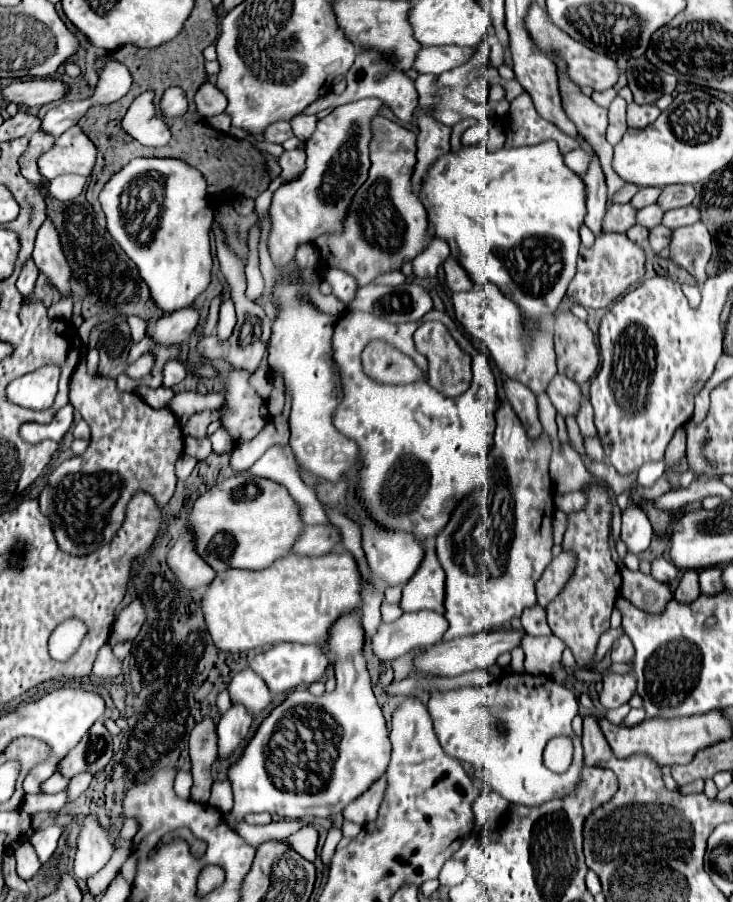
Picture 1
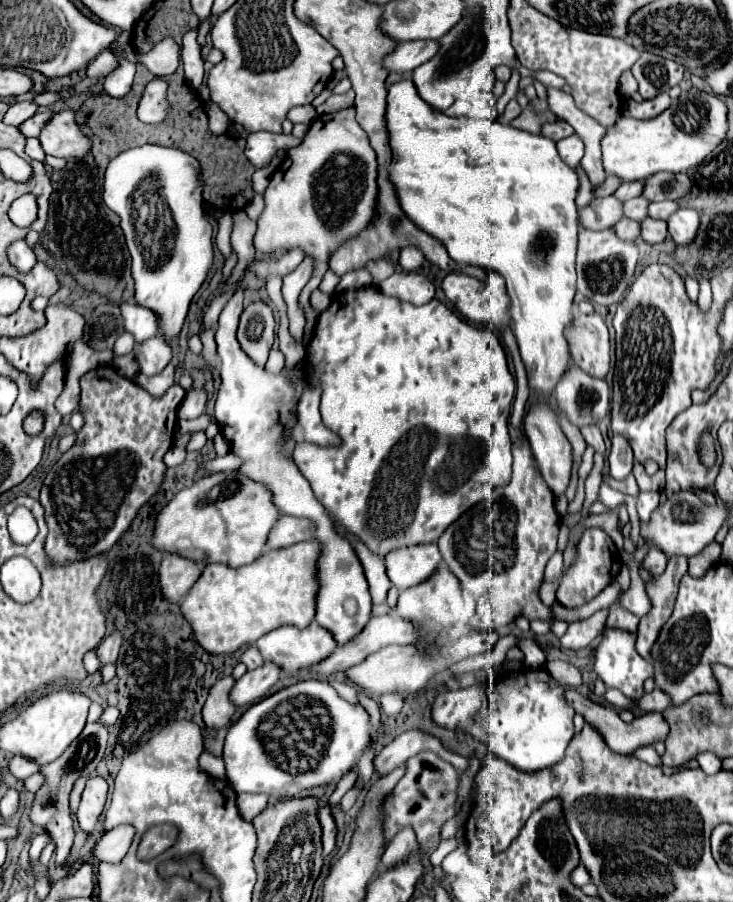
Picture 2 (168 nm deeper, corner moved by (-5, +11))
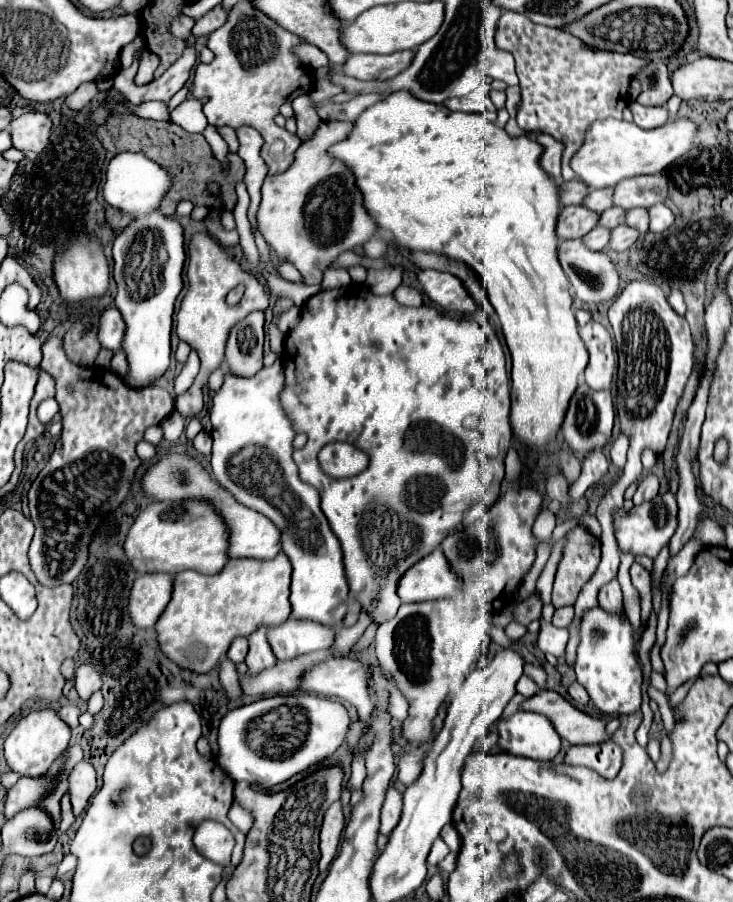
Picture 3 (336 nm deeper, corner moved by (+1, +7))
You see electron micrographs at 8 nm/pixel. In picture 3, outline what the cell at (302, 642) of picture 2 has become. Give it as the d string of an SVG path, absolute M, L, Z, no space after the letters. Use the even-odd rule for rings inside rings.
M288 618L284 624L268 630L268 642L278 660L294 660L310 652L326 650L334 644L334 636L336 628L298 618Z

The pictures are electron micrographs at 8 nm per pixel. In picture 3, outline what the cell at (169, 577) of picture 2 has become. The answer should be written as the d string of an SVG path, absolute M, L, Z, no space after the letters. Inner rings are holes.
M144 574L138 576L134 586L130 588L128 596L128 614L136 628L152 628L156 620L160 618L160 612L164 612L164 604L168 604L168 596L172 596L172 576L170 574Z

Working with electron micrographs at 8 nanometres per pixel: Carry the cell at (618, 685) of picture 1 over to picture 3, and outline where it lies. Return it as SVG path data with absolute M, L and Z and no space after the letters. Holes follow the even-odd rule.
M600 606L584 610L580 620L580 644L576 652L576 680L586 688L594 706L610 716L640 710L642 672L632 656L632 626L626 612L606 612Z

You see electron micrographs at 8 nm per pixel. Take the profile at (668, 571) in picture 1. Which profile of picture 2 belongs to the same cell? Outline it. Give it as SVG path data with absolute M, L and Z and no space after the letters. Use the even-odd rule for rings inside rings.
M652 546L648 556L642 560L644 568L650 572L650 574L662 574L664 568L666 568L666 562L668 562L668 556L662 554L662 550L658 546Z

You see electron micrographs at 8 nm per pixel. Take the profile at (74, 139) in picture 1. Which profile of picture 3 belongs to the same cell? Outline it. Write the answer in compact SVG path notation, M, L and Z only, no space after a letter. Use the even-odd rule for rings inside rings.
M28 112L10 122L12 146L18 150L42 152L50 140L50 118L40 112Z

